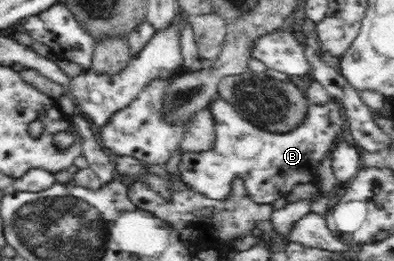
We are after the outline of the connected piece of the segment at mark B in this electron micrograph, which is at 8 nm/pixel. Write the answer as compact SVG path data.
M216 97L209 105L215 121L214 139L212 147L202 153L182 153L182 159L178 165L177 177L193 194L202 195L204 198L215 201L227 201L233 196L231 193L231 183L234 178L242 178L247 186L248 198L258 205L271 205L281 196L288 195L296 185L304 183L318 184L318 171L320 163L330 157L330 153L336 149L338 137L348 131L347 120L343 113L341 104L330 98L325 104L309 104L306 109L304 121L287 133L274 133L254 126L234 108L234 105Z

